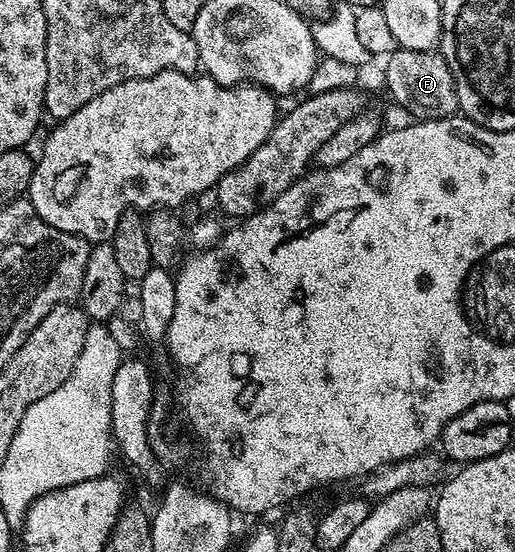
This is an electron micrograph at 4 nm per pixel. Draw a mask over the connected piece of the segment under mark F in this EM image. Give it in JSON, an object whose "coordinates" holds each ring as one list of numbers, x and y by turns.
{"coordinates":[[398,47,384,61,385,89,393,96,395,104,402,105,410,113,410,118,434,121,458,112,459,95,455,91,455,79,440,52]]}

